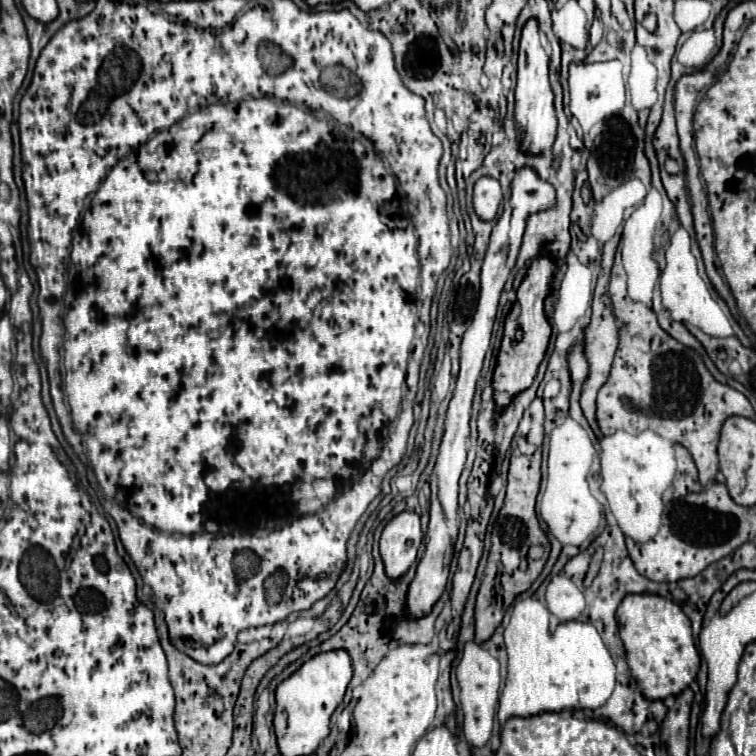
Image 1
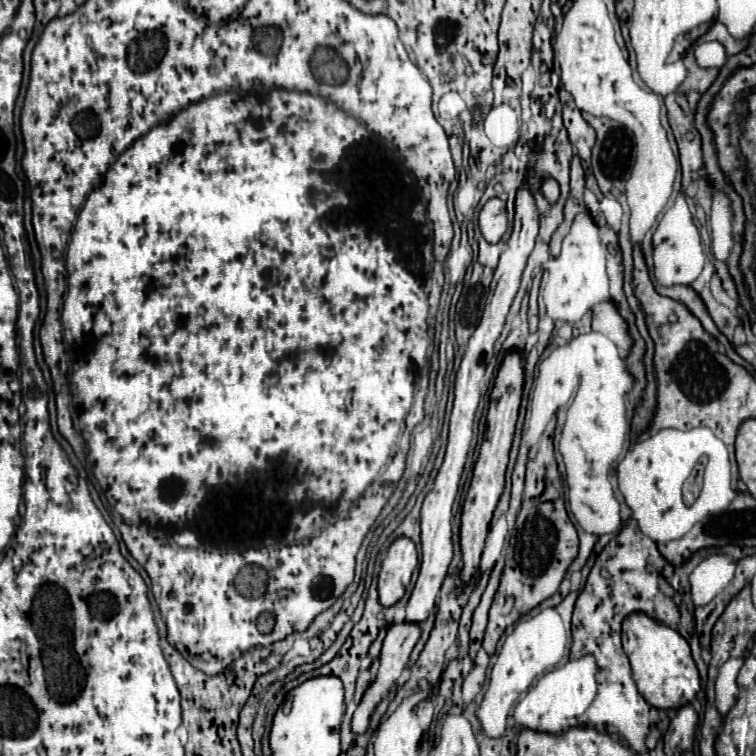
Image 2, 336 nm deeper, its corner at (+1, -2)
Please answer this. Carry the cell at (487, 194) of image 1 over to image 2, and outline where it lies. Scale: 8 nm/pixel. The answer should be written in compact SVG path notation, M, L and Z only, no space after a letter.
M490 198L478 216L478 224L480 224L480 232L482 236L490 242L496 244L502 234L508 228L508 216L506 216L506 204L500 198Z

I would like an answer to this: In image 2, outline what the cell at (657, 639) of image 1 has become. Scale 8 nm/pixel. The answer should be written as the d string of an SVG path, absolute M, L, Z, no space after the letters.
M632 612L622 622L622 646L630 660L638 692L650 706L670 710L692 702L700 690L700 676L690 652L690 644L678 630L646 616L644 612Z

